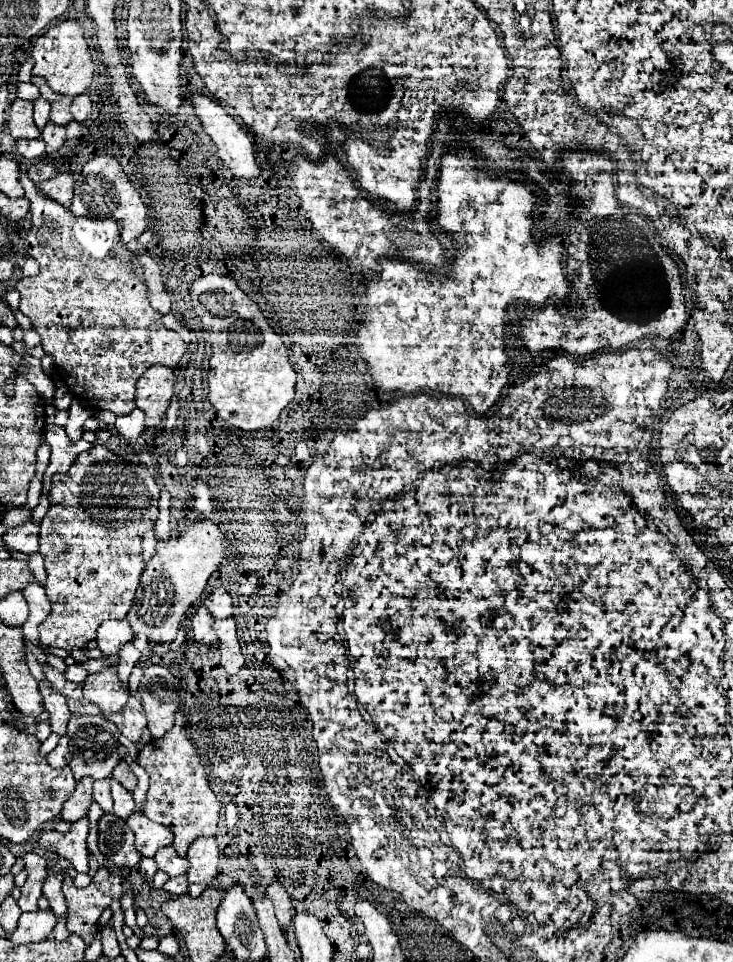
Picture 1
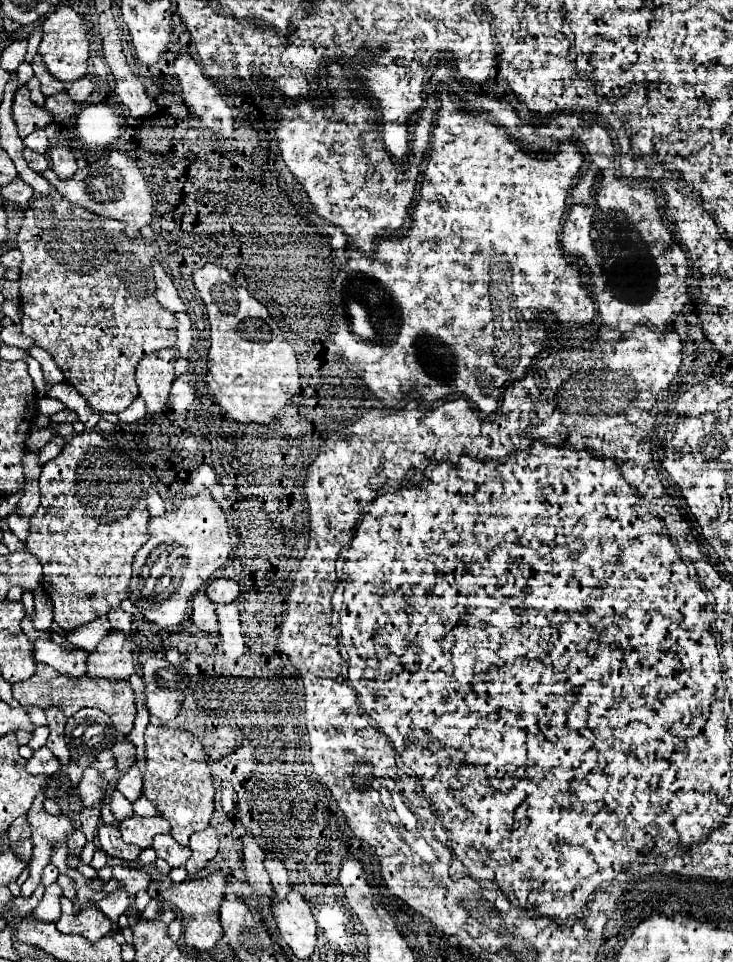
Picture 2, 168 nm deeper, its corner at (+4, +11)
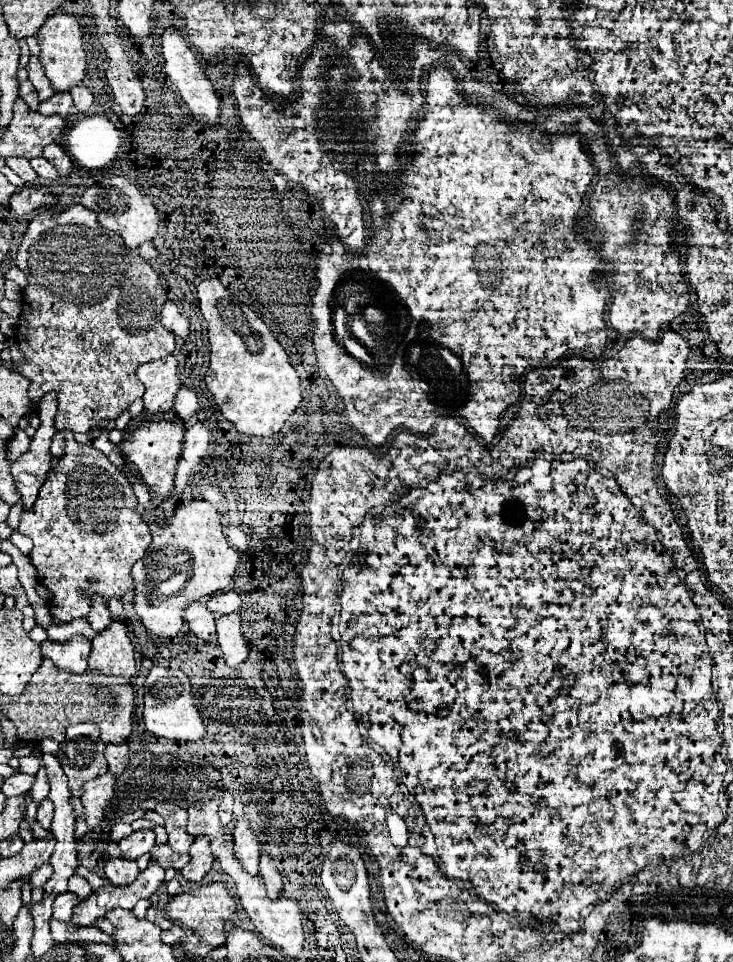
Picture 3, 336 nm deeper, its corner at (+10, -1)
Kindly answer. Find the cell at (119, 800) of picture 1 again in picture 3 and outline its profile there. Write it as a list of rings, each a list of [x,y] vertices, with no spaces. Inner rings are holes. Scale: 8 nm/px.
[[[117,823],[117,825],[111,829],[111,833],[109,833],[107,841],[119,843],[119,841],[121,841],[123,837],[127,837],[131,831],[133,831],[133,829],[131,829],[131,825],[125,825],[125,823]]]

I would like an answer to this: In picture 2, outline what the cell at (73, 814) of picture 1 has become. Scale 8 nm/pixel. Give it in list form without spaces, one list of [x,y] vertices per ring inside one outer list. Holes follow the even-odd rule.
[[[85,769],[81,783],[77,785],[77,795],[83,801],[85,807],[97,807],[101,803],[101,799],[105,797],[105,787],[107,783],[103,781],[101,773],[97,773],[95,769]]]

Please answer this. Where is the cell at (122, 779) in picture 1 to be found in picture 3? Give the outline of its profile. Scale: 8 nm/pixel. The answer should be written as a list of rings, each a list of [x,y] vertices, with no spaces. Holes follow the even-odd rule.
[[[121,743],[121,745],[107,745],[105,747],[105,759],[109,763],[109,771],[119,775],[127,769],[127,763],[129,763],[129,747],[127,743]]]

